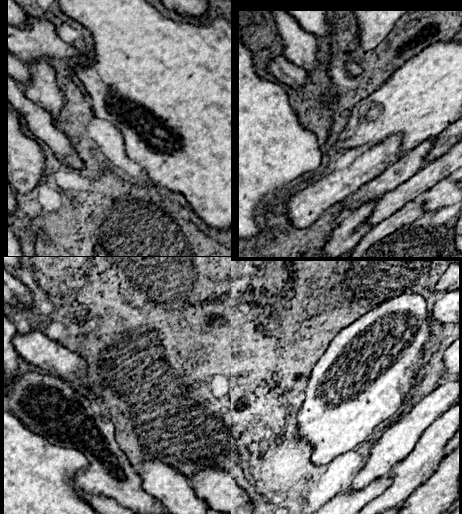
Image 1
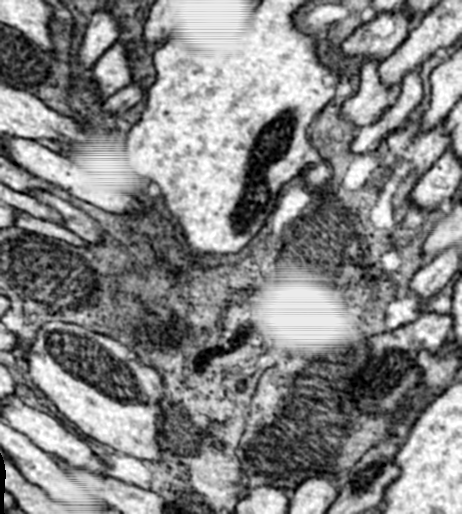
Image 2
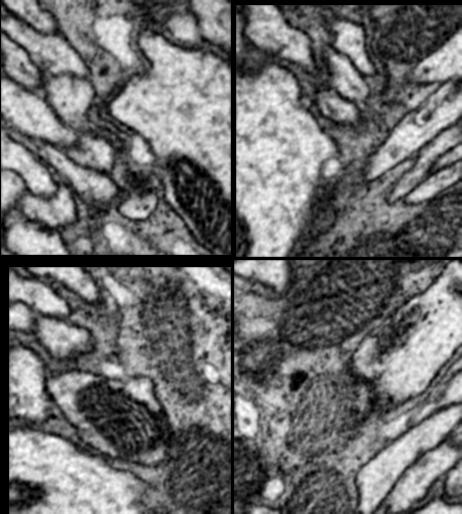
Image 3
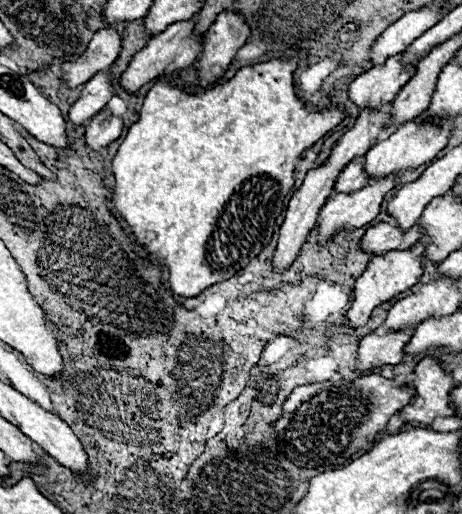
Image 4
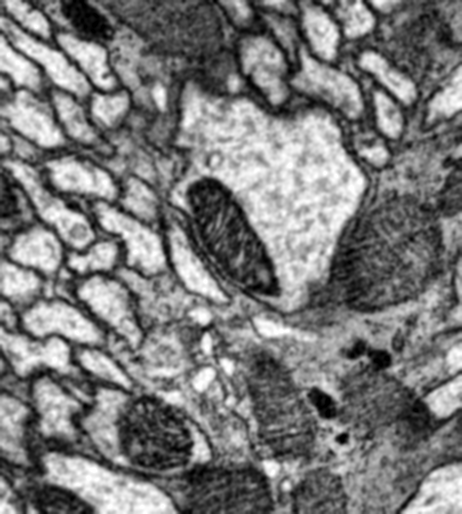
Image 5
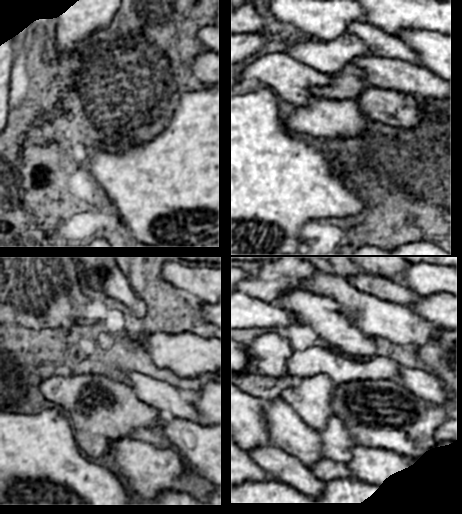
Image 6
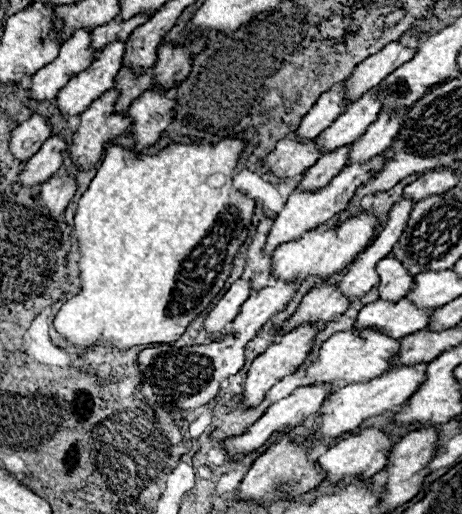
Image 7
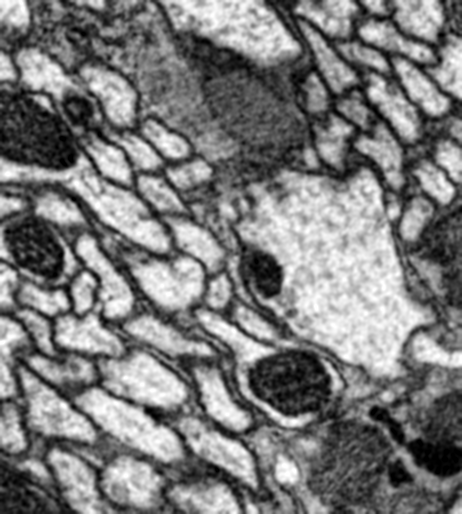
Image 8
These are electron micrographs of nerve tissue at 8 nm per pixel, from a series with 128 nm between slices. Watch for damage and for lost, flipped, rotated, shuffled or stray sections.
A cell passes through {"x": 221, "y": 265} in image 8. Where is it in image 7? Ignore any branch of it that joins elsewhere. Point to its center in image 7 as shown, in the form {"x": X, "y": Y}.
{"x": 303, "y": 212}

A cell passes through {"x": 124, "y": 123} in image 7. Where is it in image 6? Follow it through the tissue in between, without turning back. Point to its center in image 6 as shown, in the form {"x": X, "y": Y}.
{"x": 287, "y": 78}

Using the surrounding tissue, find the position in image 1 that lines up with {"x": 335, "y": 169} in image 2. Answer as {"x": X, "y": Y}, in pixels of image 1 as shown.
{"x": 119, "y": 188}

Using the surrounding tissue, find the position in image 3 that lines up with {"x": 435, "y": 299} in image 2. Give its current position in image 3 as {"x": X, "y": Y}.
{"x": 46, "y": 344}

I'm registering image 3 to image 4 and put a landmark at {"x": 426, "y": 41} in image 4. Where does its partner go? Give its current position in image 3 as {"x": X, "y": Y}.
{"x": 35, "y": 39}

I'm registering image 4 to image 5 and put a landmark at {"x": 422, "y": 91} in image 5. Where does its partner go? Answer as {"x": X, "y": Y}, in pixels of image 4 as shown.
{"x": 39, "y": 91}

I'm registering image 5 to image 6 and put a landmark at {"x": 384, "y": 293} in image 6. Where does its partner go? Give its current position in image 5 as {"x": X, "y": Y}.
{"x": 105, "y": 148}

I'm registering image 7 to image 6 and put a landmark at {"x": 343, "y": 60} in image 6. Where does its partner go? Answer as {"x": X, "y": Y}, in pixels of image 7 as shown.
{"x": 132, "y": 49}

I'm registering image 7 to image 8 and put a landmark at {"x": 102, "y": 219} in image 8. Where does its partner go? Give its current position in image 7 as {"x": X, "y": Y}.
{"x": 359, "y": 219}

